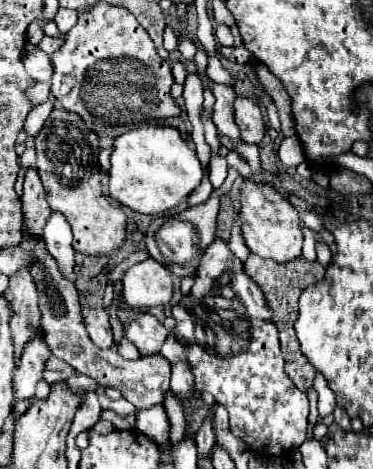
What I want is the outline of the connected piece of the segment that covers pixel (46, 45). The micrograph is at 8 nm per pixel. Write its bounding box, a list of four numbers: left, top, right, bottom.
[40,36,62,54]

